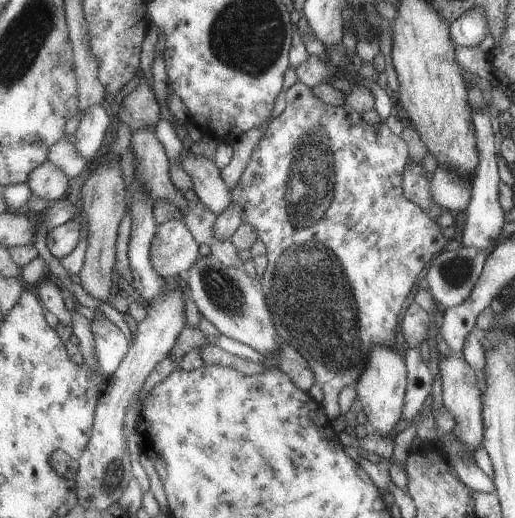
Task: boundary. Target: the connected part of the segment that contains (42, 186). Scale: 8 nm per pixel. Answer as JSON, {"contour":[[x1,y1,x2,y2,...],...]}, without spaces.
{"contour":[[46,160,42,165,31,170,25,183,28,185,31,194,52,203,66,196,64,192,68,188,68,179,60,169]]}

